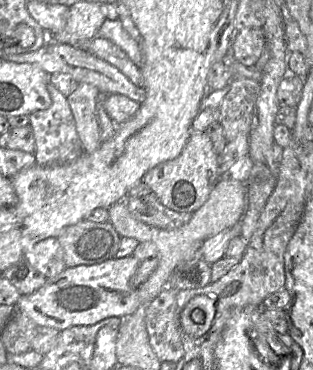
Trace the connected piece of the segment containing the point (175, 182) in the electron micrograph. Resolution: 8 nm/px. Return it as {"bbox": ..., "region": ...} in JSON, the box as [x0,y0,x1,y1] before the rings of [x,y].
{"bbox":[144,132,220,213],"region":[[[192,132],[179,156],[149,170],[144,182],[160,202],[177,212],[194,213],[208,199],[219,180],[220,156],[215,153],[213,144],[206,132]]]}

